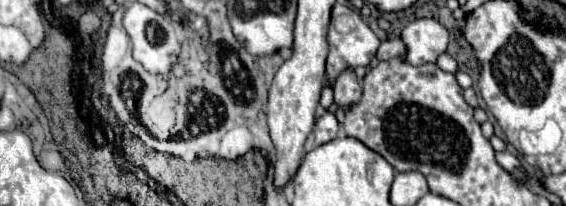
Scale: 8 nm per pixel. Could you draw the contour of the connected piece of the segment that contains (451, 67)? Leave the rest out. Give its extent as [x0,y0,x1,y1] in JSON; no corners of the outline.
[437,53,459,75]

